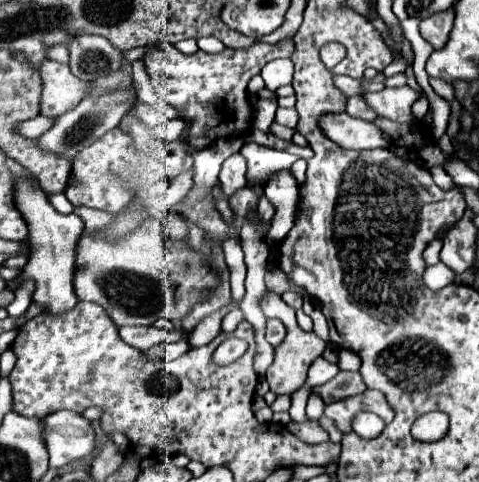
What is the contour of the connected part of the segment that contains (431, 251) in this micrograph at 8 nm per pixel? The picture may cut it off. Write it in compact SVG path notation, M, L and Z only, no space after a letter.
M434 239L434 241L430 241L430 243L426 245L426 249L424 249L424 253L422 253L426 265L434 265L434 263L440 261L440 257L438 257L438 255L440 255L440 249L442 249L442 241L438 241L438 239Z

